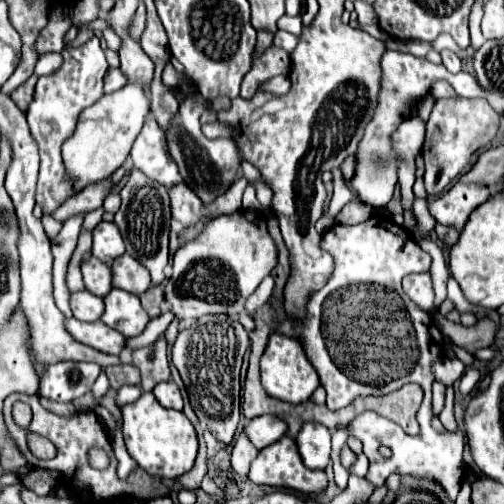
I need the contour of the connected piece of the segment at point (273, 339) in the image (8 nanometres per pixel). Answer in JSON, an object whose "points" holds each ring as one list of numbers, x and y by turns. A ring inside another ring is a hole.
{"points":[[270,334,268,346,260,360,260,376,262,376,262,388,272,398,278,398,278,400,284,400,290,404,306,402,312,396,312,392,320,386,318,374,316,374,314,366,310,364,302,344,294,338,286,338,280,334]]}

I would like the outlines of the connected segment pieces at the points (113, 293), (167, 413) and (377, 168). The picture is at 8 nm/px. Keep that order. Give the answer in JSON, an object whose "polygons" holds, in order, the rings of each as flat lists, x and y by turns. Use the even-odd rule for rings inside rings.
{"polygons":[[[114,288,108,292,108,296,104,296,104,304,106,310,100,320,110,328,118,330,120,334,124,334,126,338,138,336,150,320,140,306,140,298,130,292]],[[144,392,136,402,122,406,122,434,128,454,150,476,166,480,178,478,194,466,198,452,198,438,194,426,182,412,162,408,152,392]],[[386,50,380,64,382,64,382,90,378,96,378,108,376,108,374,118,370,120,366,134,358,146,358,152,356,152,358,166,356,166,356,176,352,178,352,188,362,198,362,202,366,202,368,206,386,206,392,200,394,186,398,180,396,180,394,152,390,150,390,134,398,128,398,122,402,122,404,118,410,116,412,104,416,104,422,96,426,96,430,92,430,86,434,80,440,80,440,78,448,80,452,84,452,88,456,90,456,94,466,96,466,98,484,94,484,90,480,88,480,84,476,82,476,78,472,74,468,74,468,72,452,74,446,70,444,64,432,64,426,58]]]}

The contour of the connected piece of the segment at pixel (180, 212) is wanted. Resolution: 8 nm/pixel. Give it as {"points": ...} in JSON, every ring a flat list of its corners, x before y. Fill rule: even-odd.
{"points":[[184,182,170,188,170,202,172,202,172,216,180,220,186,228,194,226,200,220,202,200,190,190]]}

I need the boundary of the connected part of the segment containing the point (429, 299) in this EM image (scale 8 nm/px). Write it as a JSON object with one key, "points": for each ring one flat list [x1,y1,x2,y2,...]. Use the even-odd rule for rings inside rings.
{"points":[[420,272,420,274,410,274,402,282,404,292,416,302,418,308,424,312,433,313,434,309,434,286,432,286,432,276,430,272]]}

